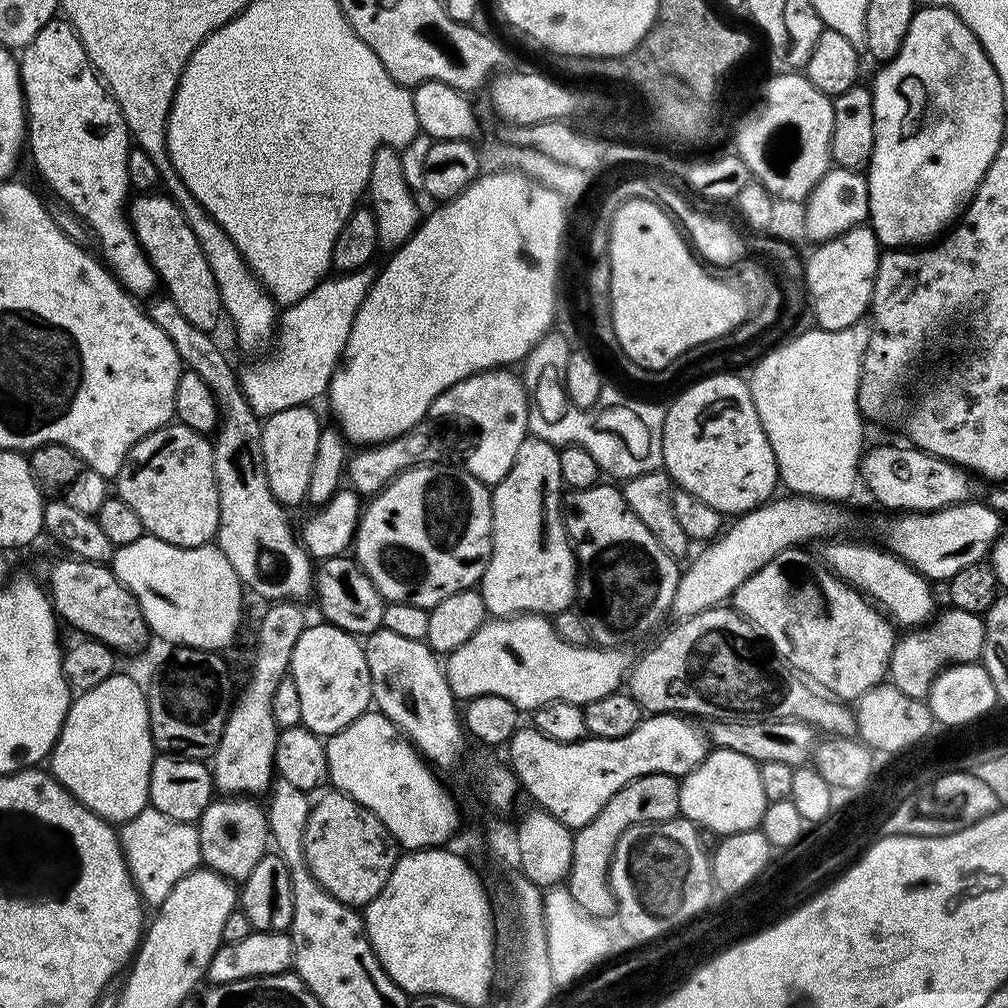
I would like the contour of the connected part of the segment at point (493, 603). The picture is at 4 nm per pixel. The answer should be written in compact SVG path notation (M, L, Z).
M534 435L524 437L522 446L518 446L518 454L514 454L514 466L491 489L492 493L492 553L490 562L486 566L483 578L480 579L478 591L482 594L482 602L486 602L486 610L496 618L507 618L521 614L555 614L573 607L576 600L576 577L578 575L578 565L576 563L576 553L571 540L568 539L568 531L564 528L564 513L562 511L562 493L565 491L562 469L558 467L560 453L557 445L546 442L542 438Z

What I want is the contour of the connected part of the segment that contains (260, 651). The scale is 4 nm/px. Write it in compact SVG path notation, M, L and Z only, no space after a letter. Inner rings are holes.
M291 600L272 602L267 605L264 617L260 620L260 629L256 632L256 658L252 662L252 677L244 688L244 693L239 693L238 701L232 708L228 717L228 725L220 739L220 745L216 755L210 761L212 769L212 783L217 793L224 796L247 796L249 798L260 798L271 789L274 783L274 765L276 762L276 738L278 729L274 722L272 707L278 690L278 682L289 675L292 667L292 655L298 638L302 638L306 627L304 612L299 603Z

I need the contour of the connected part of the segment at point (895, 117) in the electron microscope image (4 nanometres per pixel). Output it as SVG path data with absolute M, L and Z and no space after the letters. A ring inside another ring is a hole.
M931 4L925 5L925 8L922 6L917 9L898 54L881 68L883 69L879 72L878 78L872 82L875 134L872 158L866 165L868 220L872 231L876 233L876 239L885 249L895 250L905 246L924 246L935 241L968 207L969 202L972 201L972 195L976 193L977 186L982 182L982 178L990 166L990 162L994 162L1001 142L1006 138L1006 132L1004 132L1006 102L1002 98L1002 82L998 78L986 50L980 45L978 38L970 30L970 26L966 26L966 22L962 22L962 18L958 18L958 14L953 8L934 7Z

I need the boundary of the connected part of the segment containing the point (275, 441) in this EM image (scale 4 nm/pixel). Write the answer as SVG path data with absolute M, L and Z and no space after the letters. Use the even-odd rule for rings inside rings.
M306 404L294 406L267 417L262 424L261 450L265 472L274 498L283 506L305 503L308 494L310 470L314 470L314 454L318 454L318 438L322 431L322 423L314 409Z

